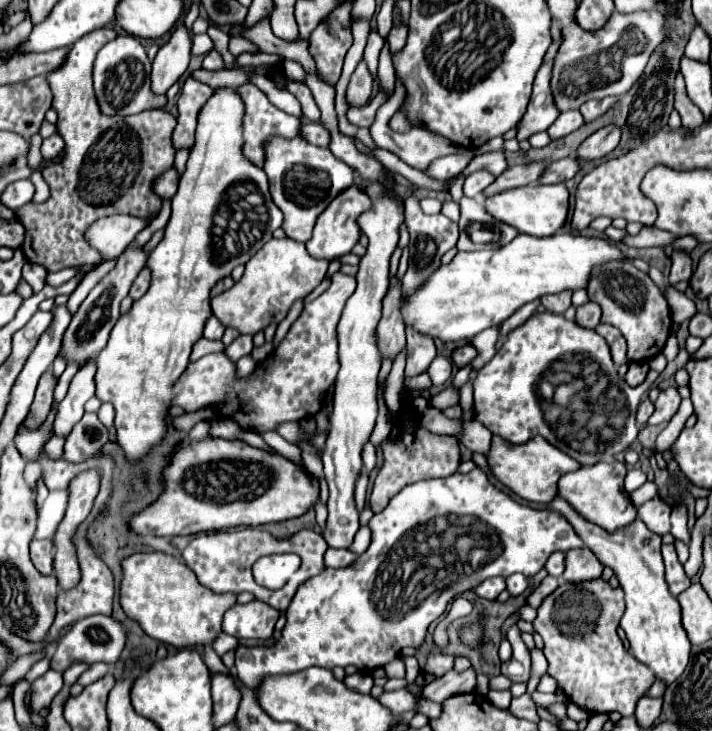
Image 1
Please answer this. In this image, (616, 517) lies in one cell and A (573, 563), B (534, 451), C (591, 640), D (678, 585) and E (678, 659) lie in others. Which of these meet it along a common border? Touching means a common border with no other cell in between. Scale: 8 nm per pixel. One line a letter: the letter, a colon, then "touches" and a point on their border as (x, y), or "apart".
A: apart
B: touches (563, 475)
C: apart
D: apart
E: touches (591, 521)

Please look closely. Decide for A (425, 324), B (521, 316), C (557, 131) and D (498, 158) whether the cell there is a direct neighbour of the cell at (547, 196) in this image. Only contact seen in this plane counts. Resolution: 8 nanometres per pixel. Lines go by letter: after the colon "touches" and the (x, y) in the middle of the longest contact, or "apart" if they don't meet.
A: touches (539, 236)
B: apart
C: apart
D: apart

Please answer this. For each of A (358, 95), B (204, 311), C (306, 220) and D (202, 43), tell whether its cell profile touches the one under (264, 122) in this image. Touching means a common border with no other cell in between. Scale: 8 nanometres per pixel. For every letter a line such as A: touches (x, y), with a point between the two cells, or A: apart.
A: apart
B: touches (243, 132)
C: touches (278, 136)
D: apart

